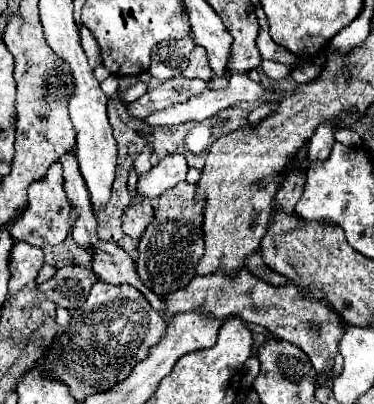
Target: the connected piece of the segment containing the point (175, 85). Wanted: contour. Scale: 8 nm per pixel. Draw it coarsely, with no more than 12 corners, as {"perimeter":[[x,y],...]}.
{"perimeter":[[176,76],[128,106],[144,120],[156,110],[212,88],[212,80]]}

